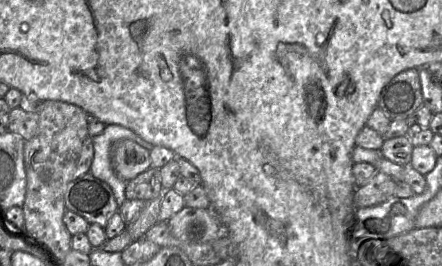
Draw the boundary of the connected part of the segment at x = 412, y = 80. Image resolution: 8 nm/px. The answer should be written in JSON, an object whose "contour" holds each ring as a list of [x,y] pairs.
{"contour":[[[411,68],[394,76],[383,88],[377,107],[390,119],[406,119],[423,105],[419,69]]]}

